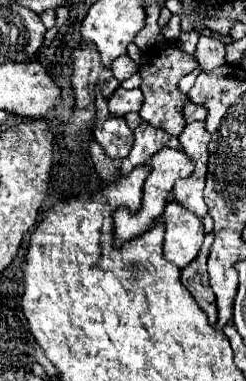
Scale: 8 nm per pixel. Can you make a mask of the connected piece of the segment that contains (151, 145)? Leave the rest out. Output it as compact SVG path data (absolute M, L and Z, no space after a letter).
M140 123L134 129L134 137L136 139L134 139L134 147L132 147L130 155L126 159L122 159L122 167L120 167L122 175L128 175L138 165L144 165L146 161L150 161L150 157L156 151L160 151L162 147L172 147L172 149L182 151L182 145L176 137L170 137L166 131L146 125L146 123Z

